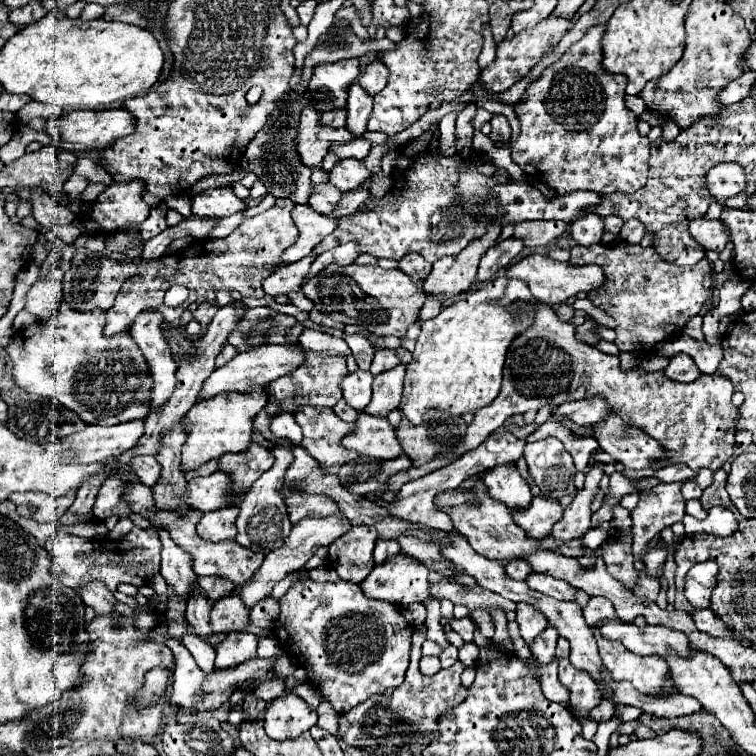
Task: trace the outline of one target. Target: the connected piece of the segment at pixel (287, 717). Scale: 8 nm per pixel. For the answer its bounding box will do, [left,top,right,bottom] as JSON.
[264,693,316,741]

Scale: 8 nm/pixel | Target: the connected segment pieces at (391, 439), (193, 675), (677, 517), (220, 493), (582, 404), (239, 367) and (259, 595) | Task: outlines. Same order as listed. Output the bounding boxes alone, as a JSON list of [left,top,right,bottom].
[[342,411,404,459],[164,638,208,707],[630,483,686,575],[186,471,232,513],[554,397,612,425],[200,345,304,399],[240,513,350,607]]

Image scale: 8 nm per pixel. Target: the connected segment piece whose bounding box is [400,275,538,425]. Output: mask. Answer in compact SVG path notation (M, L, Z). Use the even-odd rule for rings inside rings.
M500 275L488 281L482 289L466 293L454 305L444 307L438 317L424 321L416 341L414 359L406 365L400 411L412 425L418 425L428 409L462 415L490 405L500 391L508 347L514 337L532 325L536 309L538 301L524 281ZM504 297L508 297L508 301L504 301ZM514 309L520 317L512 315Z

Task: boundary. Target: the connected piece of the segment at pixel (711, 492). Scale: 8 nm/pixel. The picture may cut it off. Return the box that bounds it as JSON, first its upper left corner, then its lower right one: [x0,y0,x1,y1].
[700,469,734,511]

